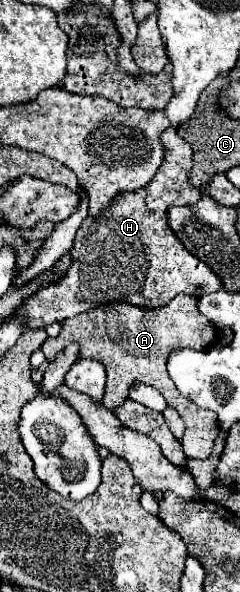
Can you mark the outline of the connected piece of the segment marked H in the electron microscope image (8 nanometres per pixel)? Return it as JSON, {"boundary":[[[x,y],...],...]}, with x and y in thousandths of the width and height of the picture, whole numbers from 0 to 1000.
{"boundary":[[[717,213],[675,226],[675,240],[700,260],[633,307],[550,328],[500,328],[417,368],[358,368],[300,416],[308,443],[283,463],[250,476],[158,490],[67,524],[67,530],[108,534],[100,547],[117,554],[192,554],[217,544],[258,544],[417,514],[525,510],[633,524],[683,517],[733,493],[833,503],[842,497],[933,486],[917,466],[800,432],[733,399],[717,399],[692,375],[700,348],[825,341],[833,321],[783,314],[800,247],[783,247]]]}

